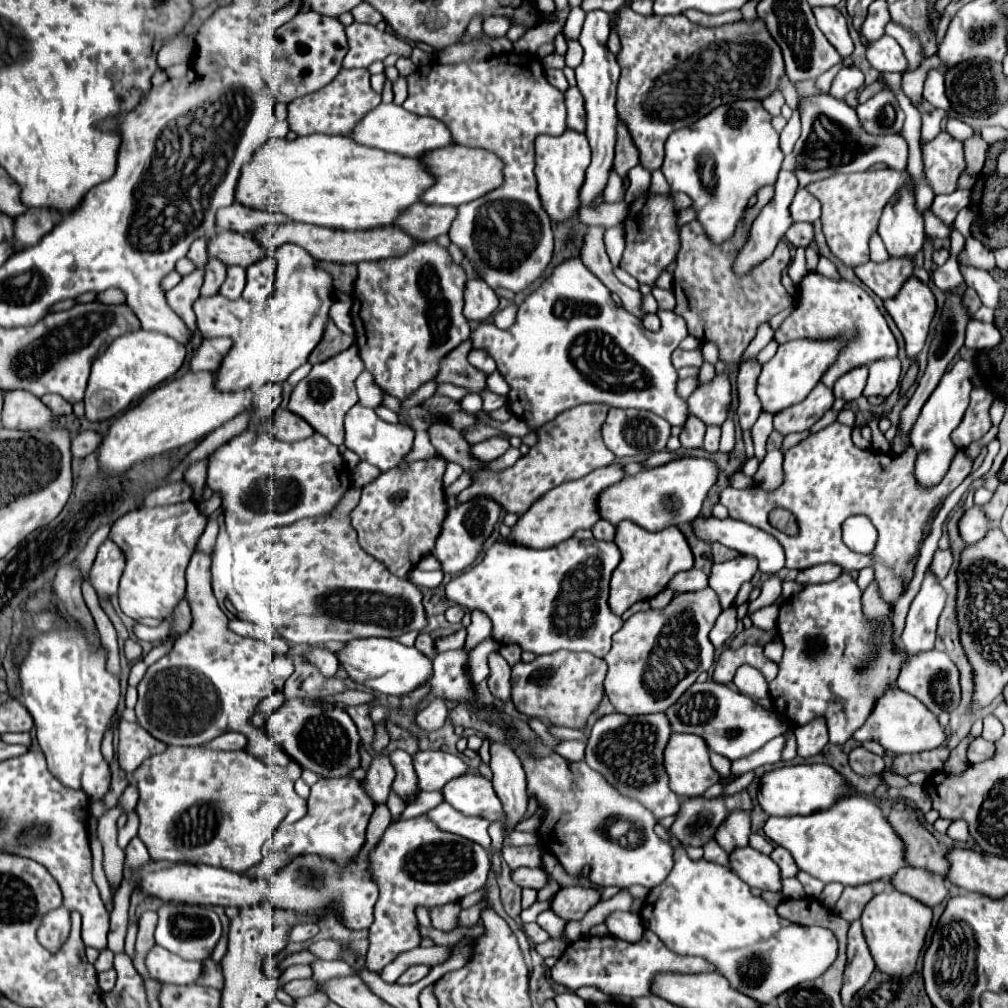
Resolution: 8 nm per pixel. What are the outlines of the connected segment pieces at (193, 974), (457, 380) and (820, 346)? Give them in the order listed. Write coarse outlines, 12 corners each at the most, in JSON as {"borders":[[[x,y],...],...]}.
{"borders":[[[153,947],[145,959],[157,981],[175,985],[197,983],[201,961],[185,961],[163,947]],[[471,341],[439,363],[433,381],[471,393],[487,389],[487,375],[469,365]],[[797,339],[763,365],[757,395],[779,413],[819,383],[845,339]]]}

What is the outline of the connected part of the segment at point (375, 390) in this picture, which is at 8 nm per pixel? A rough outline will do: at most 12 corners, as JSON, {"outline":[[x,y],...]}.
{"outline":[[367,369],[355,379],[359,403],[373,409],[381,389]]}

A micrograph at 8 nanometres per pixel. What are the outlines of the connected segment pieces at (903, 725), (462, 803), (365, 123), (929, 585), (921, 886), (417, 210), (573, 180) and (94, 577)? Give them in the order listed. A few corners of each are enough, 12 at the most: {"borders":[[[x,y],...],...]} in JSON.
{"borders":[[[887,691],[855,741],[921,753],[947,741],[913,695]],[[467,771],[443,787],[445,801],[469,817],[501,823],[507,813],[493,783]],[[381,103],[351,137],[423,157],[453,143],[443,121]],[[927,573],[911,603],[901,643],[907,653],[935,649],[945,591]],[[907,867],[893,887],[927,907],[949,899],[945,877]],[[417,203],[395,225],[421,241],[449,231],[455,207]],[[583,133],[535,137],[537,191],[551,219],[579,209],[591,163]],[[105,539],[89,571],[101,599],[117,597],[123,551]]]}

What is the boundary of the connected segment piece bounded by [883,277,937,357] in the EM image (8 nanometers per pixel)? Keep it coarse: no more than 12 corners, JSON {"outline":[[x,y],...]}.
{"outline":[[909,277],[883,305],[905,337],[907,355],[925,345],[937,307],[931,289]]}

